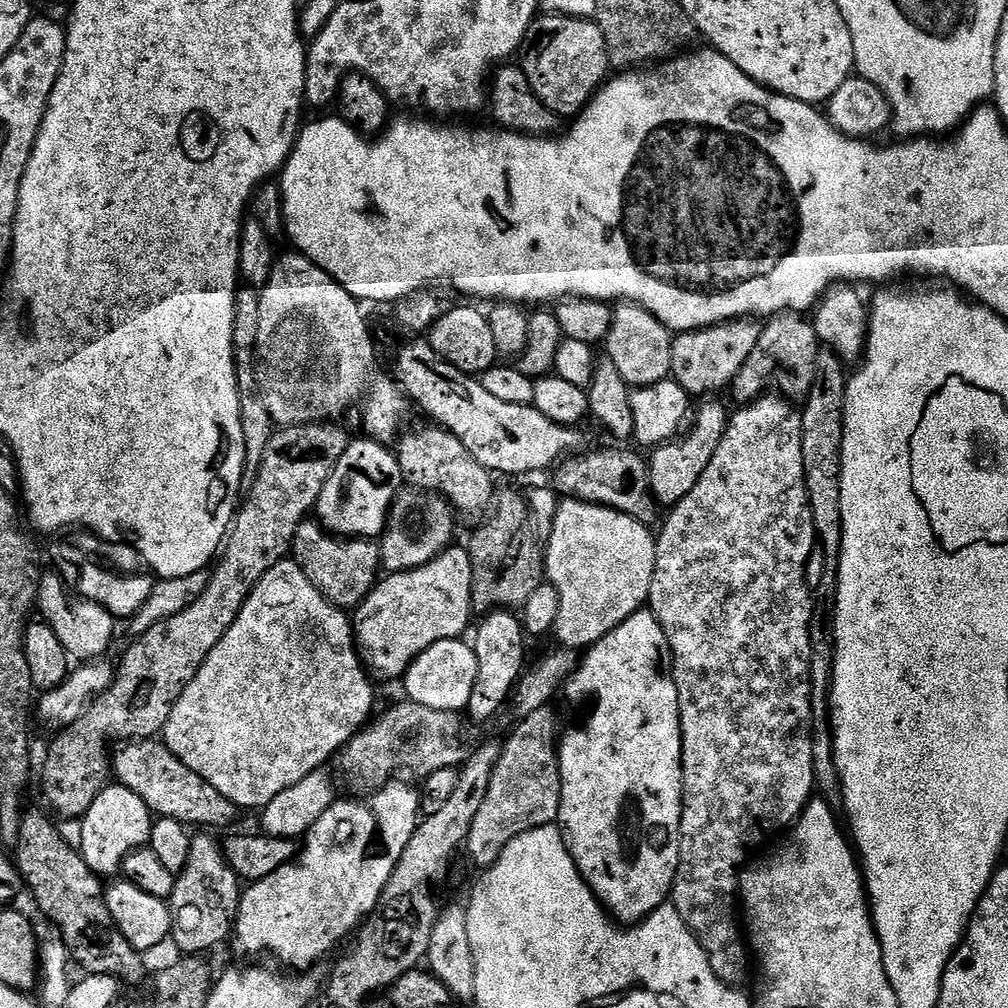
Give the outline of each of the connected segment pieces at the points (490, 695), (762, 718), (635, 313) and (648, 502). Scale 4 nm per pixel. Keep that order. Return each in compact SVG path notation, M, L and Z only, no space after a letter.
M497 610L487 613L483 617L480 629L476 632L474 647L478 662L477 682L469 698L466 709L474 721L492 720L500 712L504 703L509 703L514 689L520 682L520 677L525 671L524 664L524 638L526 639L525 626L521 617L512 610Z
M765 394L751 402L745 403L741 412L733 411L728 421L728 429L724 432L724 438L718 450L716 457L710 462L710 466L706 468L706 474L702 474L702 478L698 482L698 486L694 486L694 490L690 490L690 494L686 494L686 498L682 498L682 502L678 502L672 509L672 514L668 521L664 524L664 529L659 530L657 546L657 568L653 578L653 586L649 592L647 603L650 605L650 610L658 618L658 622L664 627L664 633L668 638L668 647L672 653L674 661L674 675L676 685L678 686L678 694L680 695L680 729L684 738L684 813L680 819L680 865L676 871L676 882L672 886L672 895L670 902L678 910L678 914L686 922L686 926L696 936L696 940L704 948L704 952L708 955L710 966L714 970L714 974L722 981L723 984L729 986L740 986L740 983L748 976L748 960L750 964L750 948L746 943L745 933L742 931L741 921L738 919L738 893L740 890L740 873L744 871L746 865L753 859L752 851L755 848L760 848L775 832L780 832L783 828L791 829L799 820L804 809L808 807L809 800L813 799L814 789L817 787L815 780L814 768L814 744L813 733L814 725L812 726L812 655L814 649L811 642L811 620L813 617L814 592L808 585L808 563L812 557L812 552L818 546L818 539L815 530L815 523L812 520L811 504L808 501L807 486L804 481L803 470L803 418L801 409L795 408L791 399L785 398L779 394Z
M620 302L612 313L612 329L606 341L607 359L618 366L618 372L633 389L650 387L662 383L672 376L673 333L662 322L650 314L641 304Z
M587 452L573 455L559 465L555 473L555 487L559 495L613 508L622 514L632 515L644 525L654 525L658 501L655 492L652 491L648 460L636 452Z

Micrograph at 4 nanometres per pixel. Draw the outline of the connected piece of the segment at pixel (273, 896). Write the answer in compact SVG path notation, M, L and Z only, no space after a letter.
M389 782L367 798L337 799L303 837L298 858L274 870L261 880L251 881L240 897L240 913L234 925L234 941L248 956L269 952L292 970L312 970L323 956L328 956L348 935L351 937L372 915L398 866L410 838L422 816L422 796L408 784Z

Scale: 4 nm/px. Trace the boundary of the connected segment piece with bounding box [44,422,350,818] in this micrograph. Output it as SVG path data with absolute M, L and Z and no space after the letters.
M313 422L284 426L273 435L270 446L266 448L264 461L260 463L258 474L251 481L246 495L236 513L236 519L226 540L226 547L212 572L212 578L206 590L182 614L150 626L128 648L120 668L115 669L112 684L102 695L93 700L91 706L70 727L63 729L52 744L48 757L44 760L44 796L52 806L51 811L60 818L83 818L86 810L94 806L94 798L110 783L110 748L108 744L131 742L133 740L151 740L163 733L170 718L170 710L182 698L182 690L198 674L202 662L222 642L226 630L234 626L248 596L258 582L278 562L289 559L294 534L300 523L315 509L318 498L326 482L335 472L342 454L348 449L350 436L347 436L336 422Z

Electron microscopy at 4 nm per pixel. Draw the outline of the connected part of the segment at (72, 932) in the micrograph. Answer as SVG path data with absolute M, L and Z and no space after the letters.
M28 810L21 818L21 833L14 851L21 881L27 891L32 891L37 906L56 923L55 931L63 938L69 957L75 963L77 960L87 975L114 976L125 985L138 983L144 976L145 957L118 930L110 906L106 906L101 877L86 866L79 851L62 838L59 827L52 825L53 817L45 812Z

